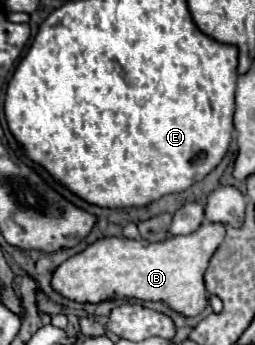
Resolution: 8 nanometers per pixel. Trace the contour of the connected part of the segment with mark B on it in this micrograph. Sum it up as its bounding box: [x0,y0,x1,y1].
[52,222,224,316]

